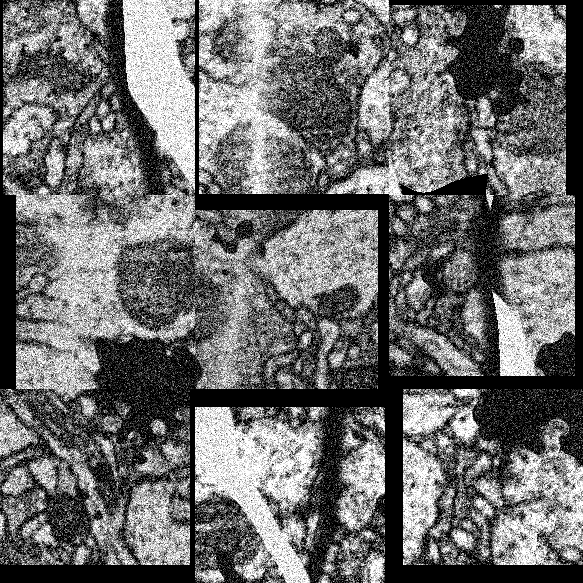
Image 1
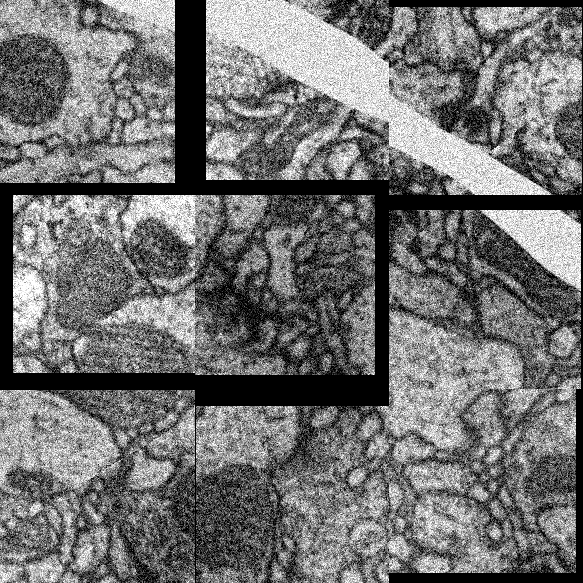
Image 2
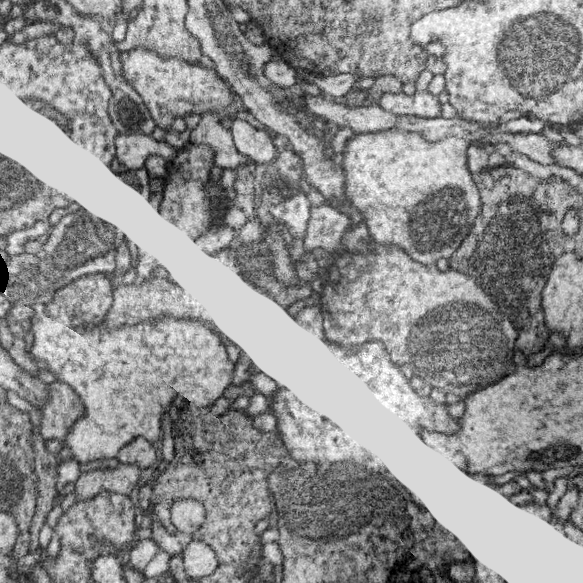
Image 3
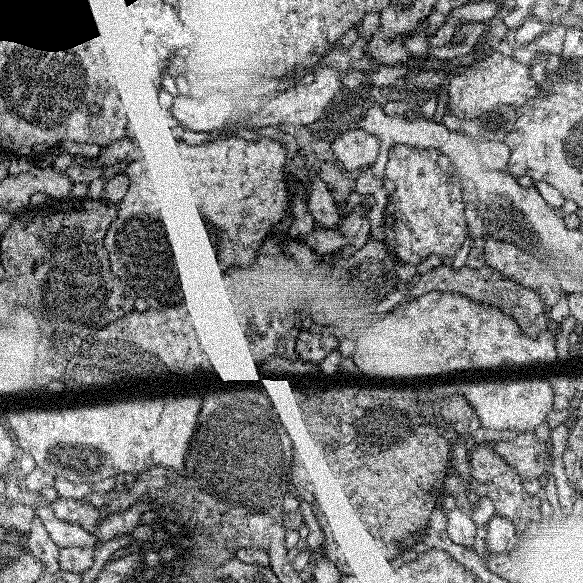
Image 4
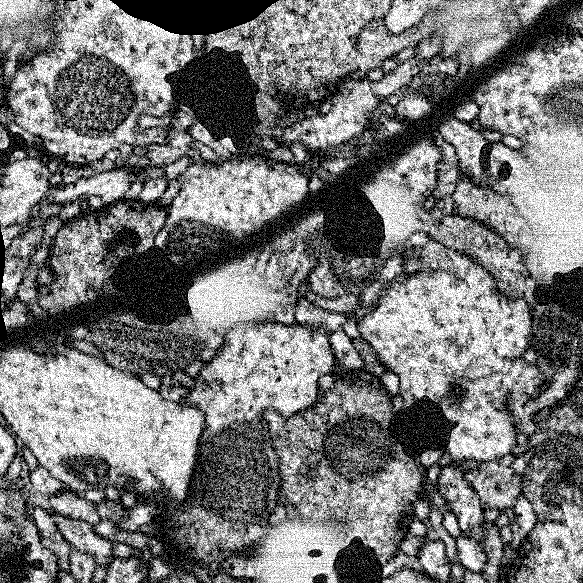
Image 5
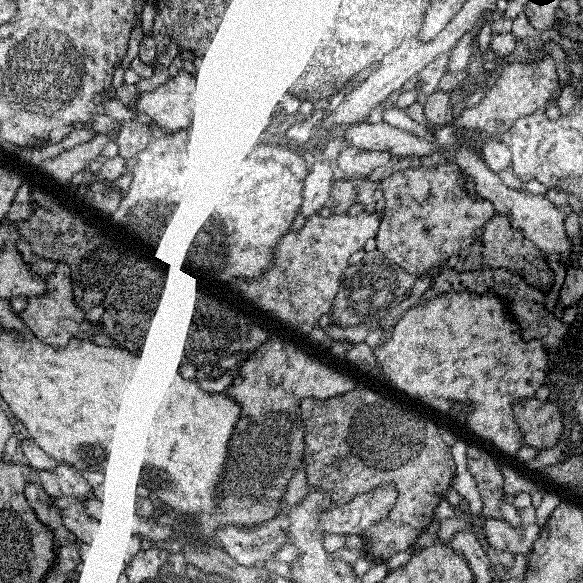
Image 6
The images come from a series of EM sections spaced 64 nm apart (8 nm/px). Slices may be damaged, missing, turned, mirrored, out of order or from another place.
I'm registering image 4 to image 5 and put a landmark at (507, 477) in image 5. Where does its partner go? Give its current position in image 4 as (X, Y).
(549, 446)

